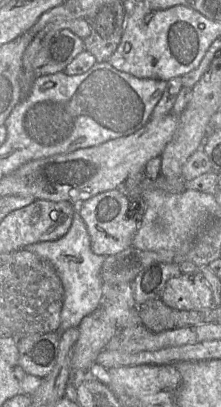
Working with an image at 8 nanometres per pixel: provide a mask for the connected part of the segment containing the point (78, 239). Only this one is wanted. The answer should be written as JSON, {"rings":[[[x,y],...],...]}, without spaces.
{"rings":[[[78,207],[68,232],[58,240],[37,242],[27,245],[25,250],[49,261],[56,269],[64,288],[64,301],[61,312],[60,334],[71,327],[79,327],[82,319],[94,312],[103,297],[101,269],[106,256],[95,254],[91,240]]]}

